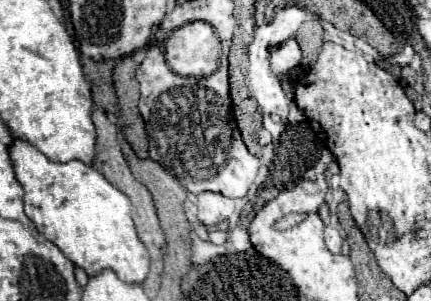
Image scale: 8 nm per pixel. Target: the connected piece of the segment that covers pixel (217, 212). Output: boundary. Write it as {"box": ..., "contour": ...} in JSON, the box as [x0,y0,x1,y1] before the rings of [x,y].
{"box":[197,193,235,227],"contour":[[[199,193],[199,211],[197,211],[197,219],[199,223],[203,223],[205,227],[213,227],[221,221],[227,221],[233,211],[235,211],[235,201],[221,195],[221,193]]]}

